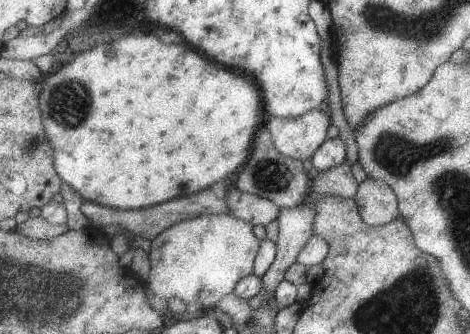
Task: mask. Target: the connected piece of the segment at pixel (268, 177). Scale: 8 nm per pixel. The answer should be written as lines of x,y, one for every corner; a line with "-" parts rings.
265,124
255,138
255,150
239,172
235,186
243,193
251,193
271,200
281,210
305,204
310,196
312,180
312,174
305,172
303,162
289,158
275,147
273,136

